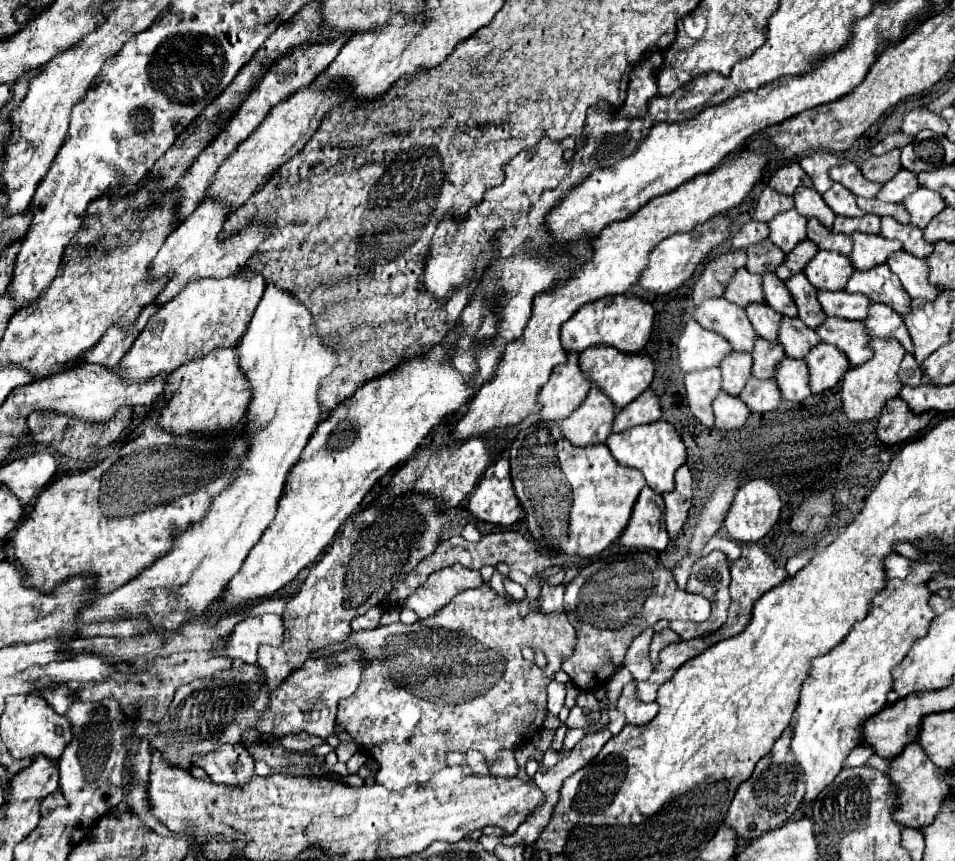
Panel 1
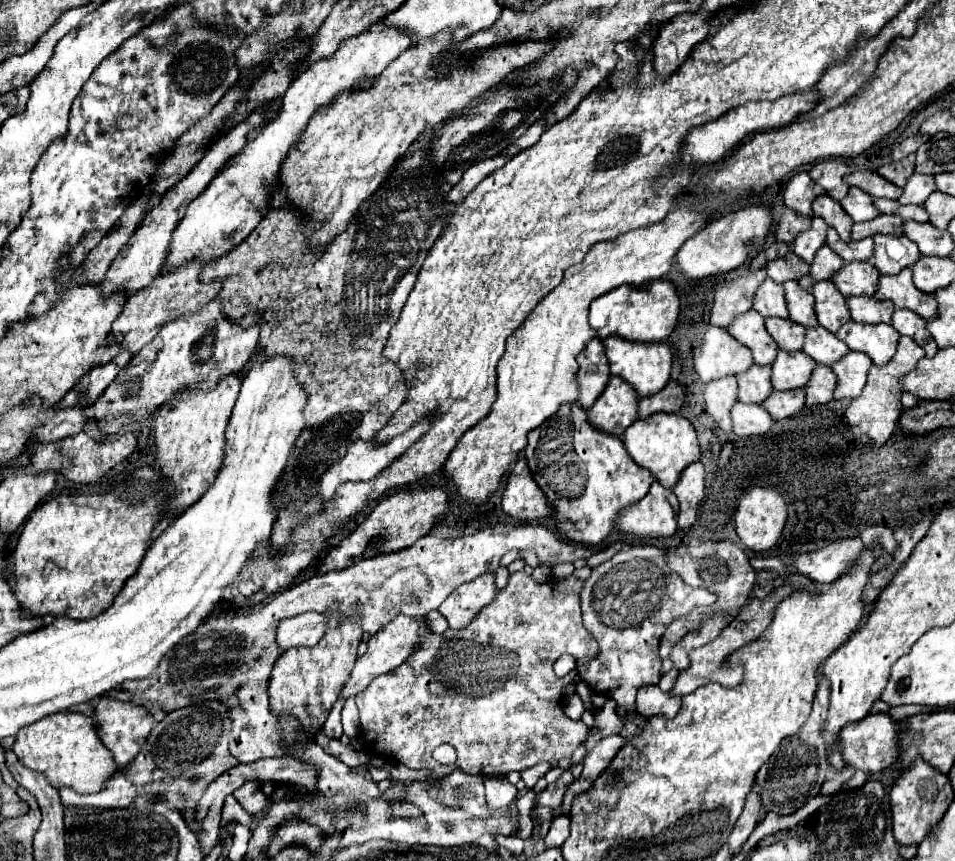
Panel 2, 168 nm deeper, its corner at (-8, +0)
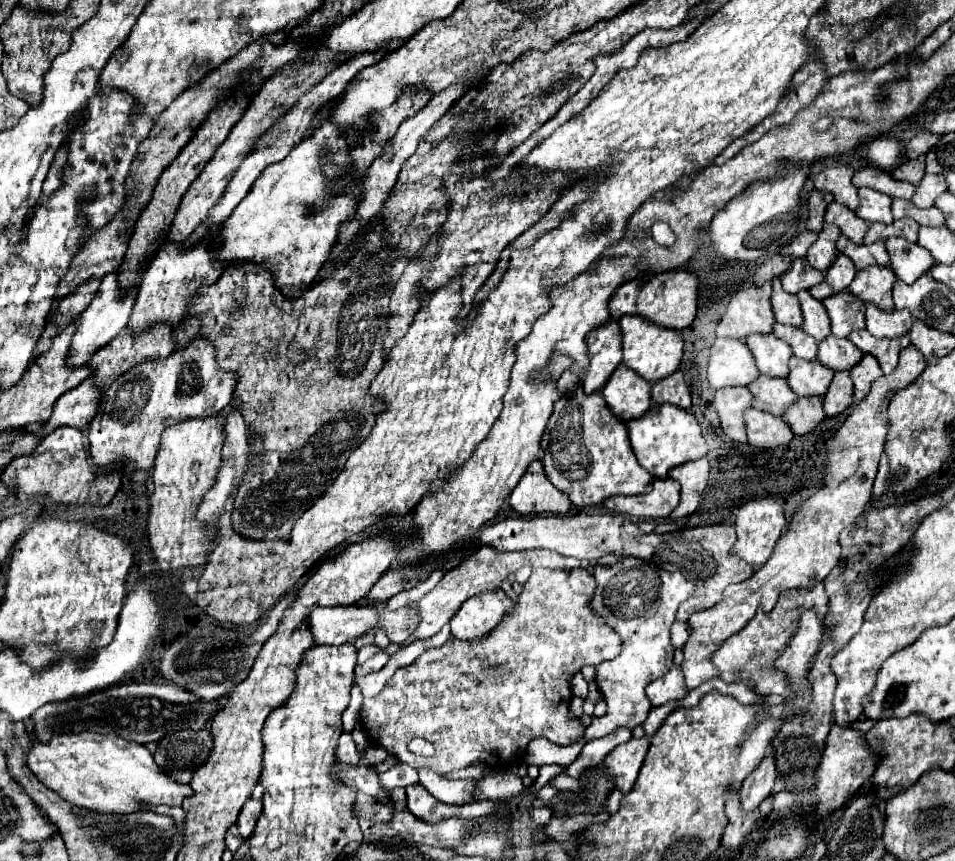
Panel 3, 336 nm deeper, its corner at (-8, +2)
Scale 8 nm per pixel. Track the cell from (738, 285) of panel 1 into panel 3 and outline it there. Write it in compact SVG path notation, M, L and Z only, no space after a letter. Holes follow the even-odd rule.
M776 277L772 281L772 309L776 315L776 321L780 321L782 325L792 325L792 327L802 327L804 317L800 311L800 301L796 299L796 295L790 295L782 289L780 279Z

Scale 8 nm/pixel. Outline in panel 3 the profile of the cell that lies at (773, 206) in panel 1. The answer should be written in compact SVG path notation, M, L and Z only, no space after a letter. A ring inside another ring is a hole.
M804 231L804 233L800 233L798 237L794 237L790 245L786 245L786 247L784 247L784 253L788 253L788 255L790 255L790 257L794 257L794 259L804 259L804 257L806 257L808 247L810 247L816 239L818 239L818 233Z

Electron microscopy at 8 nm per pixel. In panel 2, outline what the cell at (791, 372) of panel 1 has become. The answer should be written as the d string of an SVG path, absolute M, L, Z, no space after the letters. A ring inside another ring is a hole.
M816 363L816 369L812 371L812 377L808 379L808 385L804 385L804 393L806 393L806 405L822 405L832 401L832 391L836 387L836 375L832 373L832 369L826 365Z

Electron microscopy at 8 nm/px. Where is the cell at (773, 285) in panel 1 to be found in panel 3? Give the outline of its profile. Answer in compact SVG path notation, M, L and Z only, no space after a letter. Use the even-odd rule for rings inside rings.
M808 291L798 293L800 305L802 305L802 315L804 315L804 333L812 335L816 341L822 341L824 337L830 335L830 319L828 313L824 311L822 301L816 301Z

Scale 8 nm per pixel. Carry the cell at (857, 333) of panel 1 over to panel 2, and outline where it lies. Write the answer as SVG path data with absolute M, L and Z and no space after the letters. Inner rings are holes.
M856 321L844 323L836 337L842 339L848 349L866 353L876 365L884 365L896 353L898 333L892 325L860 325Z

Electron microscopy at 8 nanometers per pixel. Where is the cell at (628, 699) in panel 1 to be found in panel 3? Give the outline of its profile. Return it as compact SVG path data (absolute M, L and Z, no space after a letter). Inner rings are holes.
M672 667L668 675L652 681L648 687L646 687L646 695L652 703L652 707L658 707L666 701L676 701L676 699L682 699L686 697L686 687L684 687L684 675L680 671L680 667Z

